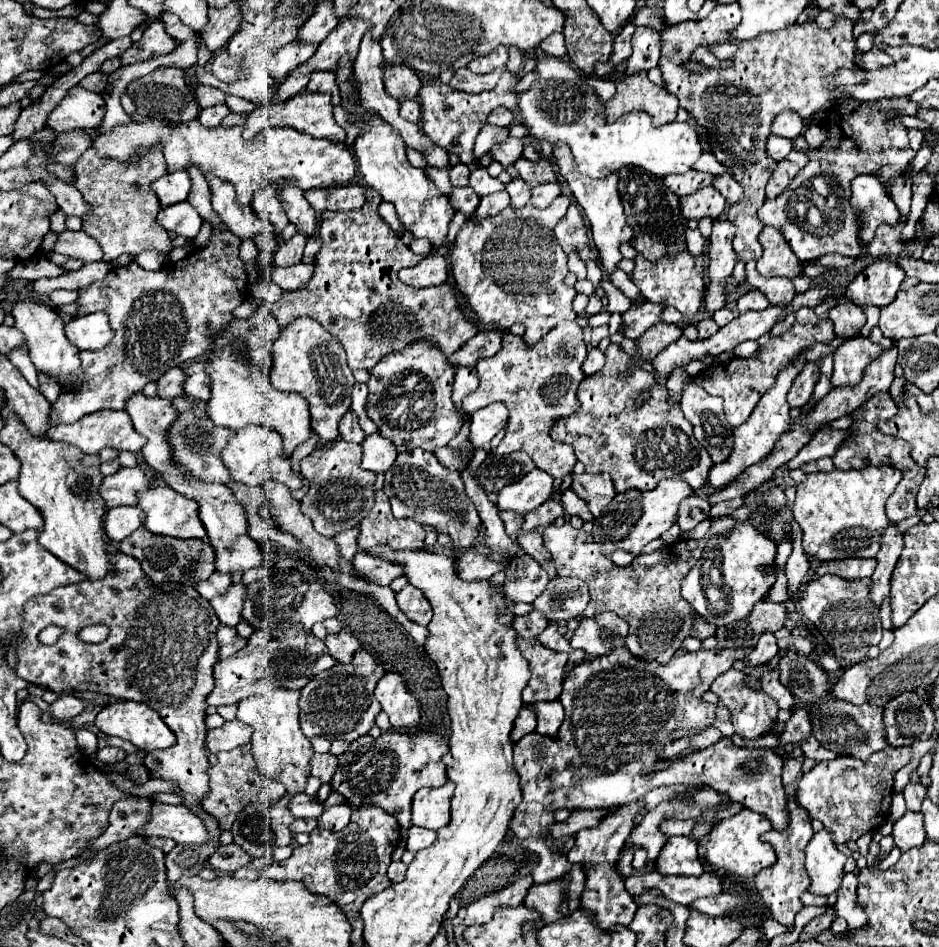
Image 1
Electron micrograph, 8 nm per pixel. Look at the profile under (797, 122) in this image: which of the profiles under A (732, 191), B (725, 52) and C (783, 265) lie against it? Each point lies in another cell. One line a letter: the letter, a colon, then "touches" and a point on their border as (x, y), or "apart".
A: apart
B: apart
C: apart

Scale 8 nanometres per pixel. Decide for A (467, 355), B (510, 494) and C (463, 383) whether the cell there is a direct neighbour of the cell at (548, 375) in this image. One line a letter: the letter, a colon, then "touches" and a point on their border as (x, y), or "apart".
A: touches (495, 353)
B: touches (545, 472)
C: touches (470, 392)

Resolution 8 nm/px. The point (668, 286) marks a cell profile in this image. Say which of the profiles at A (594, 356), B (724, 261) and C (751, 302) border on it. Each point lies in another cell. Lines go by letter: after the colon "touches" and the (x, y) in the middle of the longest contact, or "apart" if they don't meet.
A: apart
B: touches (707, 261)
C: apart

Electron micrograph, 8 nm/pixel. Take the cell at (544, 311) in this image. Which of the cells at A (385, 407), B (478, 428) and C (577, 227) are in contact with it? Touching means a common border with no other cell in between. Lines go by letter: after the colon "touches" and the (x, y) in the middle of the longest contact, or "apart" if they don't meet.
A: apart
B: apart
C: touches (555, 227)

